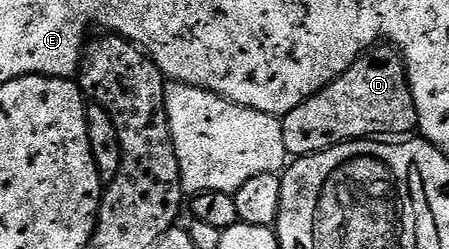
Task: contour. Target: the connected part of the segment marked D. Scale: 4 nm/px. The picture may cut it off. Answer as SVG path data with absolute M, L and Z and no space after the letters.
M374 46L369 51L363 53L342 76L336 76L322 92L317 92L308 100L299 105L295 110L291 110L281 120L283 130L283 146L290 157L300 158L310 156L312 152L323 152L327 148L333 148L336 144L343 144L351 140L364 140L366 138L405 138L410 135L409 131L417 128L417 111L413 95L409 89L409 77L405 75L405 61L401 59L396 48L392 46Z

